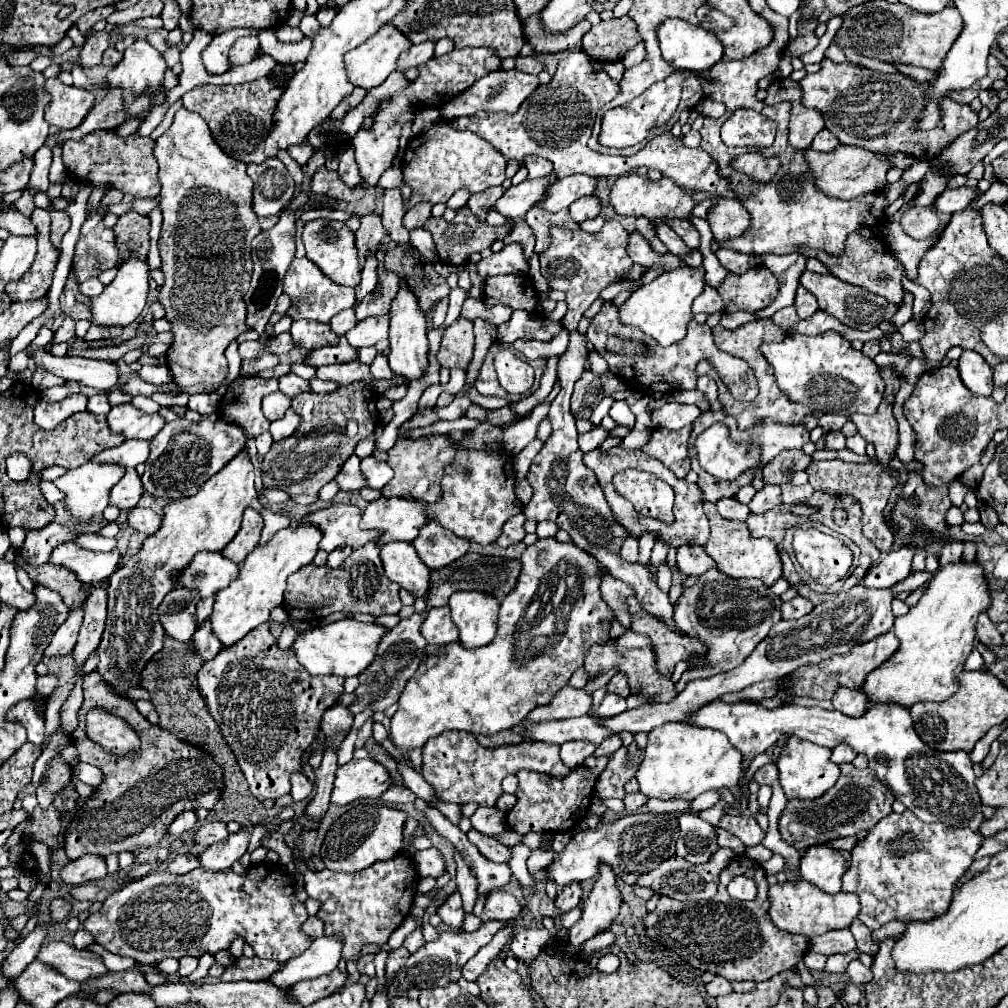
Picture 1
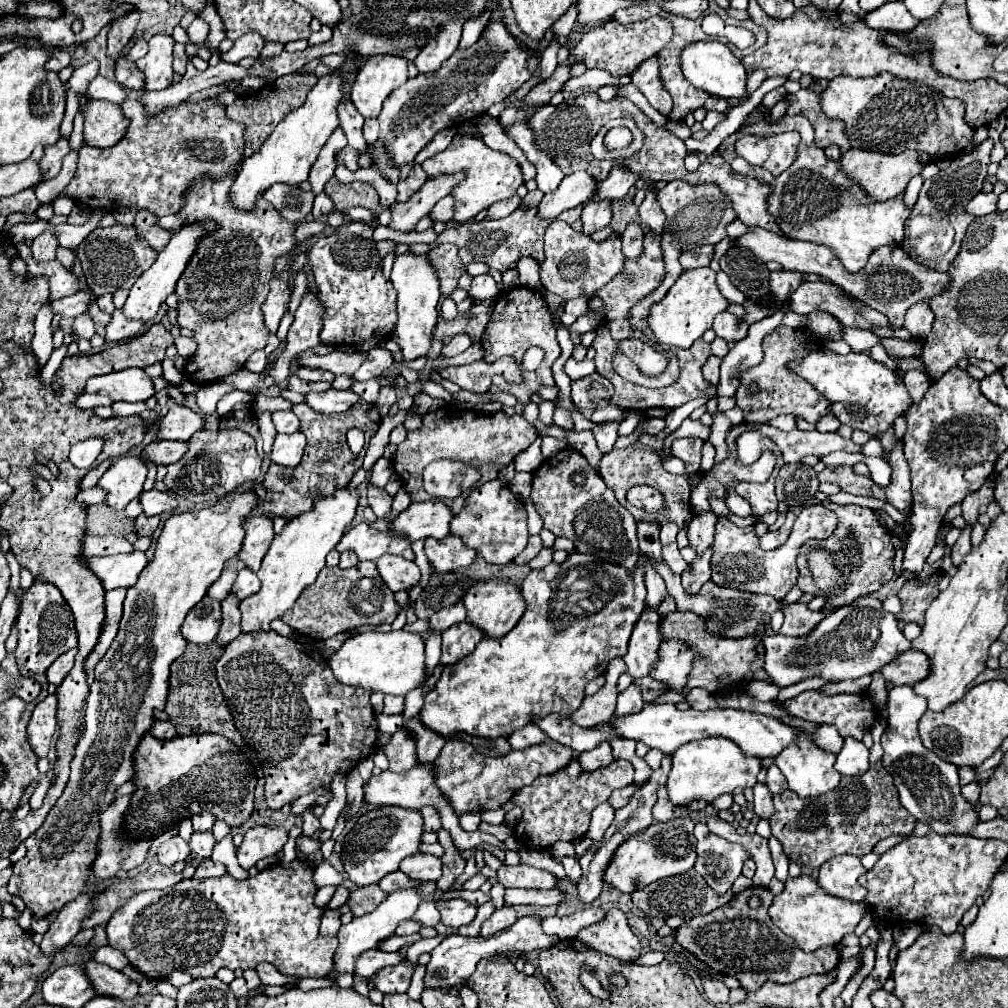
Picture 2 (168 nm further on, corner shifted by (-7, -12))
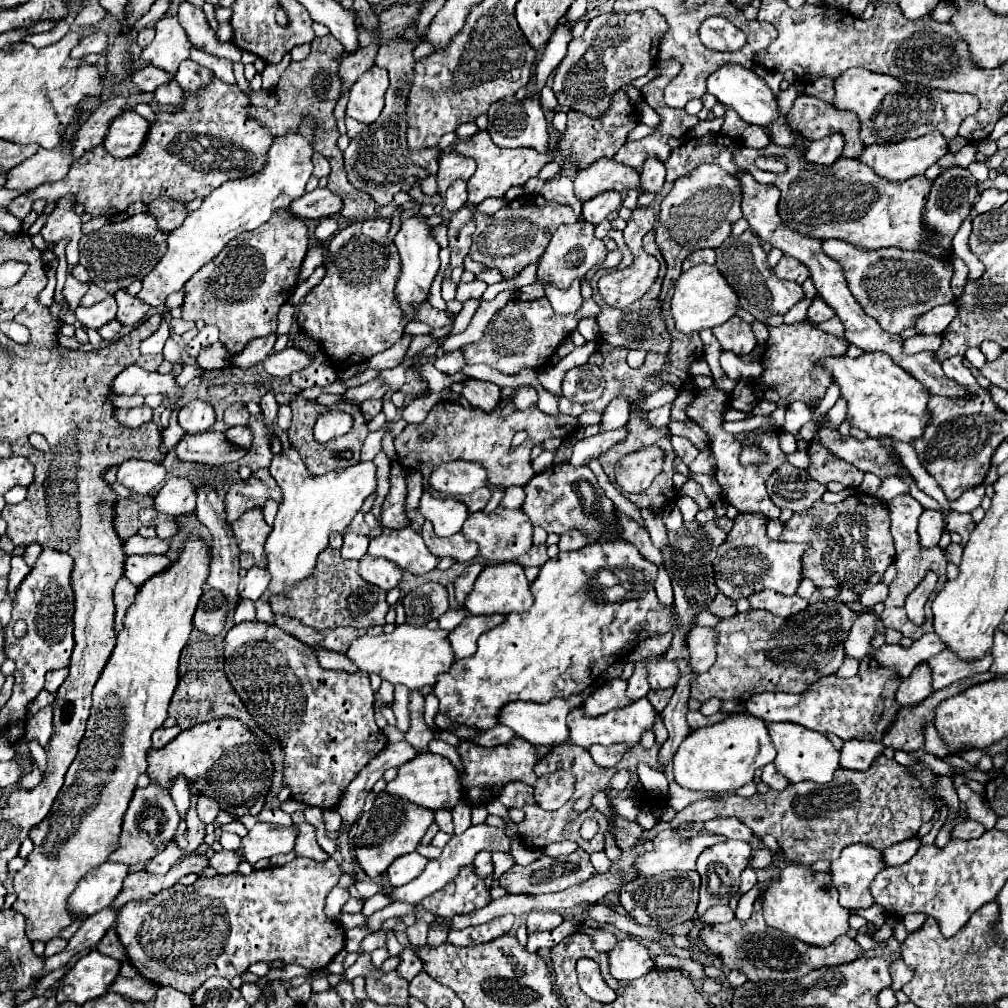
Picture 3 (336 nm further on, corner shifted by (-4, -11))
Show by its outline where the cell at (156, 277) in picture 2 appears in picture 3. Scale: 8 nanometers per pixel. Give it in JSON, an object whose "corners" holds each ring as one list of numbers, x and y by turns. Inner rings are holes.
{"corners":[[304,119,298,133,288,133,274,139,274,145,268,151,268,167,260,173,228,181,216,191,212,191,200,205,198,211,190,213,186,223,180,225,168,237,168,251,160,263,144,277,144,287,138,293,138,299,156,307,164,305,166,297,174,291,180,291,184,283,210,263,234,237,246,231,258,229,266,223,276,209,288,209,294,199,302,197,306,183,312,175,312,139,314,139,314,119]]}

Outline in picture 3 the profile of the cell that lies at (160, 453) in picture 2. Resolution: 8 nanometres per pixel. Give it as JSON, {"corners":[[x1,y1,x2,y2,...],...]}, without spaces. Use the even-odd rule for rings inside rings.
{"corners":[[206,431,200,435,188,435,176,445,176,455,180,461,226,465,242,459,250,449,240,449,232,445,224,433]]}

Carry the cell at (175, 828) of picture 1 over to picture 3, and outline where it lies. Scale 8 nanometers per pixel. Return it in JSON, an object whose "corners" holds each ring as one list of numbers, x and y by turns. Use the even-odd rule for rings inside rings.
{"corners":[[202,795,202,797,198,799,198,815,200,815,200,819,202,819,204,823,214,823,218,811,220,811,220,805,218,805,212,797]]}

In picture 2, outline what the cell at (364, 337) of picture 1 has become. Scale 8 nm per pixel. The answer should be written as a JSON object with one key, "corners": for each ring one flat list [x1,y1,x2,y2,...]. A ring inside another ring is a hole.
{"corners":[[307,350,307,352,301,352,299,354,299,360,301,360,301,366,331,370,335,376,341,376,341,374,355,374,359,370,361,362,365,360,365,354,367,352,345,354,345,352,333,350,327,356,315,356,311,350]]}

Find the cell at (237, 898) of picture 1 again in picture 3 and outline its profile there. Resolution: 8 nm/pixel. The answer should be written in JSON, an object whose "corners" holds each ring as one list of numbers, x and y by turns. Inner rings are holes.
{"corners":[[298,857,294,859,292,863,286,863,282,867,270,867,270,869,264,869,264,871,252,871,250,875,238,875,238,873,230,873,230,875,216,875,216,877,200,877,194,885,188,885,184,887,182,883,176,883,174,887,170,889,164,889,160,891,158,895,154,895,152,899,144,899,144,901,132,901,132,903,126,903,122,909,120,909,120,919,116,919,116,931,118,931,118,937,122,941,122,945,126,947,126,953,128,953,128,959,130,963,136,967,136,971,148,979,152,979,154,983,158,985,168,985,168,987,174,987,176,991,182,991,186,995,192,995,206,979,214,977,214,975,220,975,220,977,226,977,226,979,234,979,236,975,242,975,248,971,248,967,256,961,274,961,274,959,282,959,284,963,296,963,296,965,302,965,306,969,324,969,334,957,336,953,340,953,344,949,344,927,340,921,332,921,326,917,324,913,324,905,326,905,326,895,332,891,332,887,338,883,340,879,340,869,338,869,338,863,334,859,326,859,324,863,316,863,312,859,304,859,304,857]]}

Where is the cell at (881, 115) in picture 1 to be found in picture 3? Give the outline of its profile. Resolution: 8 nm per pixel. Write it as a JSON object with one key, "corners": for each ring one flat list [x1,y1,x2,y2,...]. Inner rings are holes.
{"corners":[[848,69,844,71,836,81,836,103,834,107,838,109,848,109,854,111,860,121,862,121,862,129,860,129,860,139,866,145,874,145,874,143,896,143,902,139,916,139,922,137,930,131,940,131,948,141,952,141,958,135,958,127,960,123,968,117,974,115,978,111,978,99,970,93,948,93,948,91,938,91,938,89,930,89,930,87,922,87,918,83,902,83,900,79,892,79,890,75,880,75,880,73,872,73,866,69]]}

